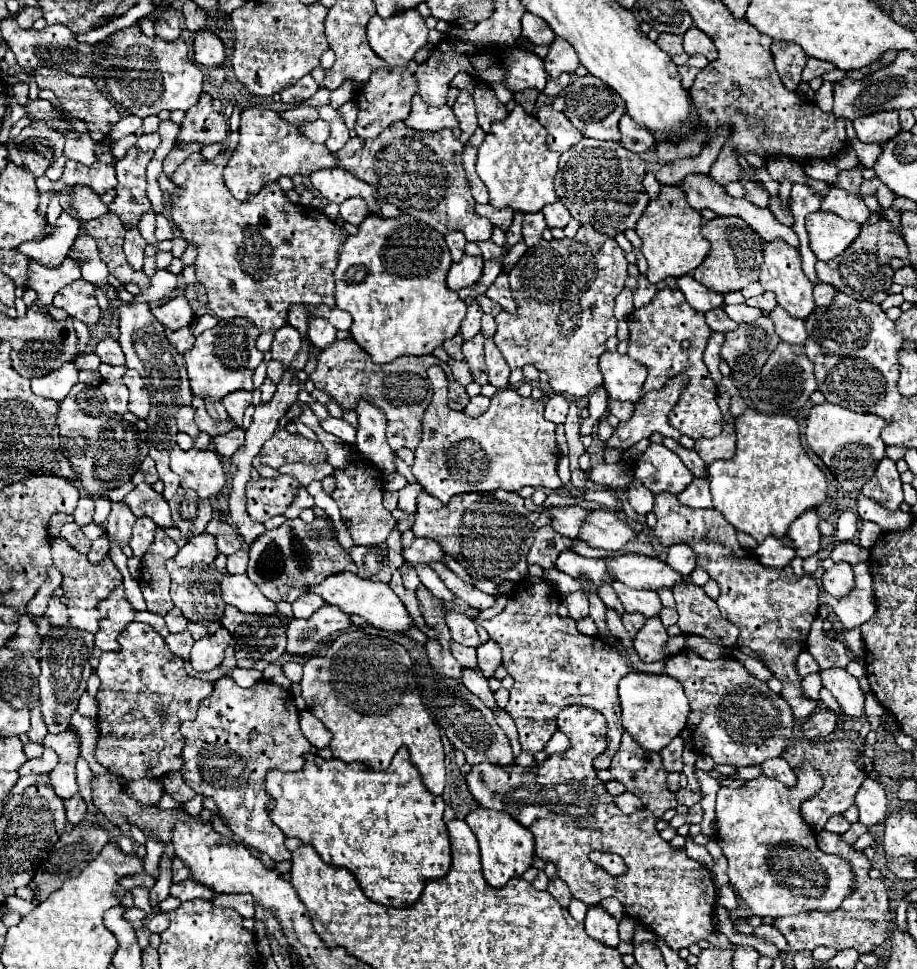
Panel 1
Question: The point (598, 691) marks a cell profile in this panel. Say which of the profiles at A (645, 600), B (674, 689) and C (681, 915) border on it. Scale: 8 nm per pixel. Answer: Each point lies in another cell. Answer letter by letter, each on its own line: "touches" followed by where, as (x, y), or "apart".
A: apart
B: touches (619, 701)
C: touches (598, 712)

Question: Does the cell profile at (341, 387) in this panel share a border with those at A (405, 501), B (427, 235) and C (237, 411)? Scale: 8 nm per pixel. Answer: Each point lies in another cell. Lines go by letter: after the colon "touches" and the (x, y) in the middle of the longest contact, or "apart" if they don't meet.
A: apart
B: touches (387, 362)
C: apart

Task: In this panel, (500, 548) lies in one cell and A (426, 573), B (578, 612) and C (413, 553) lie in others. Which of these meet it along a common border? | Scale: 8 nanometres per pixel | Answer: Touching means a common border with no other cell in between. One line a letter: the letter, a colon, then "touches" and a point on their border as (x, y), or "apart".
A: apart
B: apart
C: touches (435, 541)

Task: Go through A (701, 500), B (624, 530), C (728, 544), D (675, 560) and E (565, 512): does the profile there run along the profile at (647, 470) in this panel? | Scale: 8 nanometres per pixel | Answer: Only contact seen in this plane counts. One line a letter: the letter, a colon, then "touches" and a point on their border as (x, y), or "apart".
A: touches (686, 487)
B: apart
C: touches (666, 491)
D: apart
E: apart

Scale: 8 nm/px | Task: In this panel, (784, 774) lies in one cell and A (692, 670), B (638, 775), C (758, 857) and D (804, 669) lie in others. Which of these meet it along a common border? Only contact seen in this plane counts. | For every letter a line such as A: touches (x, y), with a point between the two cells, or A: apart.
A: touches (769, 757)
B: apart
C: touches (780, 781)
D: apart

